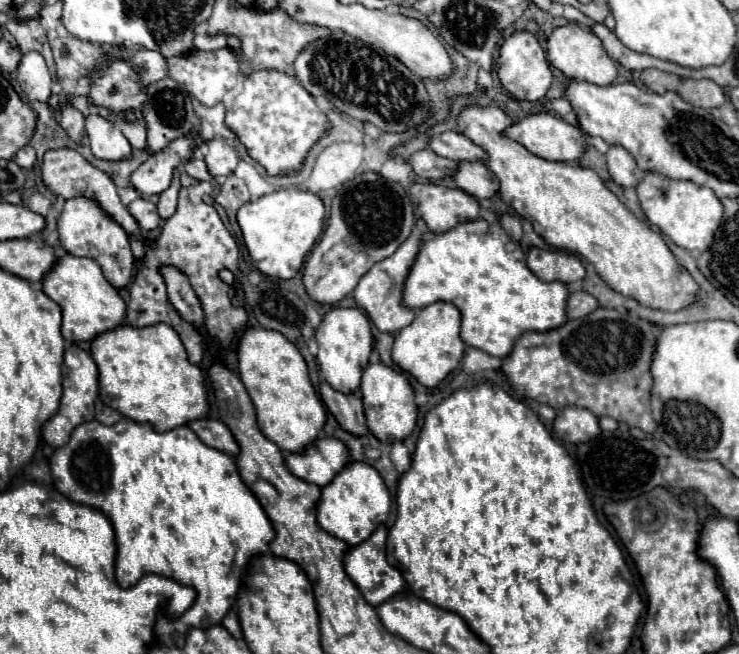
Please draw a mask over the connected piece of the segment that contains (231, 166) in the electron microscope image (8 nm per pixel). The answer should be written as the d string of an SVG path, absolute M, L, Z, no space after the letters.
M213 138L207 142L207 154L205 154L205 164L211 176L229 176L233 174L239 158L237 152L227 140L223 138Z

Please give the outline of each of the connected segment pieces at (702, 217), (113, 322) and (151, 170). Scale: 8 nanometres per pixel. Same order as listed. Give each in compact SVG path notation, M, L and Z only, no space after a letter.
M647 172L637 186L637 196L647 220L655 224L665 236L669 236L677 246L689 252L705 252L709 248L713 234L723 218L723 206L711 188L697 186L693 182L669 180L655 172Z
M65 254L57 258L55 266L43 276L41 284L43 292L63 310L61 334L69 342L89 342L97 334L125 322L125 302L121 300L119 292L105 280L95 260Z
M181 136L181 138L173 140L173 144L169 144L165 150L151 154L149 160L143 162L137 168L137 172L131 174L129 182L135 186L137 192L141 192L145 196L161 194L163 190L169 188L173 170L189 158L191 150L193 150L191 138Z

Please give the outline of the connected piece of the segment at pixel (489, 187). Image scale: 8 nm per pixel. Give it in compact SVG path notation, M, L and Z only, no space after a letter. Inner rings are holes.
M459 162L457 176L453 176L457 186L475 198L493 198L499 194L497 176L481 162Z

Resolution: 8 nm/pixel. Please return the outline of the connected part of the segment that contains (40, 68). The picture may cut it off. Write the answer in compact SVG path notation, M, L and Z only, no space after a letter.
M27 52L21 58L21 64L15 72L15 78L27 96L27 100L47 102L51 98L51 74L39 52Z

